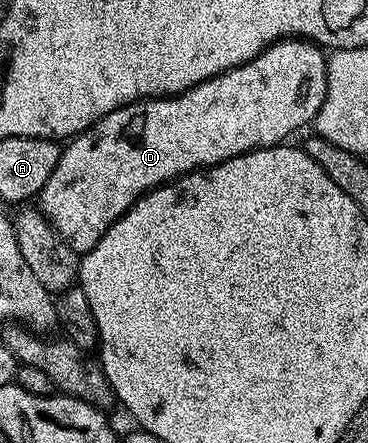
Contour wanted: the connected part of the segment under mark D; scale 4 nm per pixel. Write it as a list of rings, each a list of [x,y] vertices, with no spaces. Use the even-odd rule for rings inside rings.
[[[302,38],[279,40],[275,44],[270,44],[261,54],[254,56],[248,64],[230,68],[228,72],[223,72],[220,76],[202,80],[197,86],[173,96],[156,96],[149,100],[134,100],[132,104],[126,104],[109,114],[105,114],[105,118],[101,118],[93,126],[89,126],[85,131],[80,132],[78,136],[68,139],[65,147],[60,151],[57,170],[53,170],[49,182],[45,182],[45,186],[39,191],[37,207],[46,216],[47,221],[54,224],[60,236],[76,252],[82,254],[93,250],[93,246],[97,246],[97,242],[105,234],[105,230],[109,230],[109,226],[113,226],[113,222],[117,222],[117,218],[126,214],[139,201],[140,196],[152,192],[154,188],[159,188],[162,184],[169,184],[187,172],[196,172],[199,168],[211,168],[229,158],[237,158],[241,154],[252,152],[255,148],[273,148],[276,144],[284,143],[288,138],[291,138],[287,136],[293,135],[306,120],[307,123],[314,121],[315,115],[319,113],[321,108],[321,102],[325,102],[326,89],[327,56],[324,49],[320,45],[312,44],[310,40]]]

